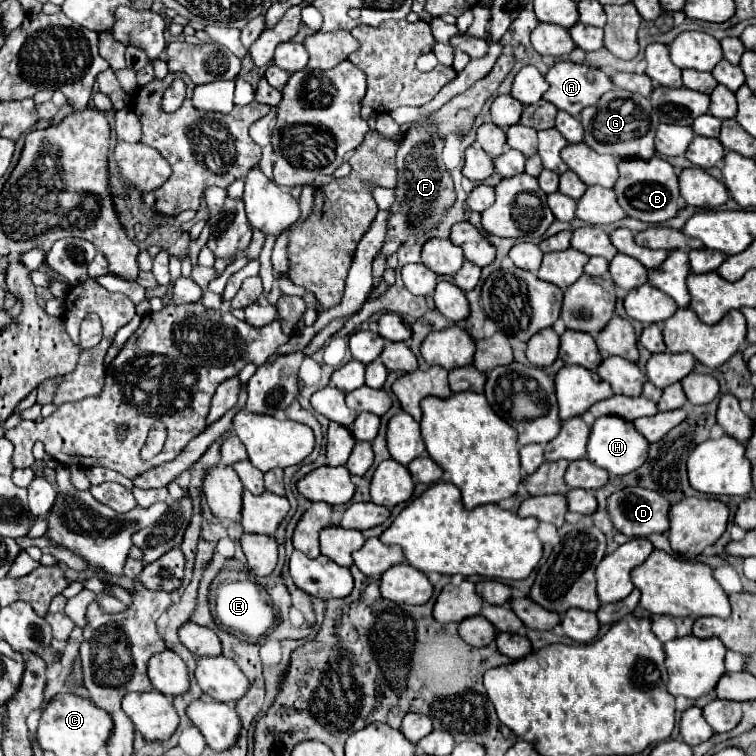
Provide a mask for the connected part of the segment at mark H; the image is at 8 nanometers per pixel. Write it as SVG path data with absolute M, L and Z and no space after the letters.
M601 416L593 422L589 442L587 442L587 458L591 464L605 468L609 474L627 474L639 468L647 458L649 442L635 430L633 422L621 420L619 416Z

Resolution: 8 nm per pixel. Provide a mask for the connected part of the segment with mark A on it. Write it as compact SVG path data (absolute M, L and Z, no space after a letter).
M575 62L553 64L545 74L545 80L549 82L549 90L543 94L543 100L569 112L571 116L579 116L585 106L593 106L613 88L605 72Z

